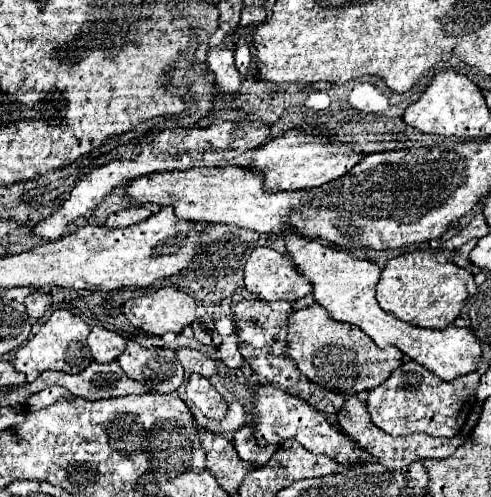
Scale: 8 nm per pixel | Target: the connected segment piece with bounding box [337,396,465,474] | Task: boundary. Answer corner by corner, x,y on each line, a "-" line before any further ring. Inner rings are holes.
355,396
345,398
343,408
337,412
337,424
339,424
339,428
343,428
343,432
347,436
351,436
377,462
381,462
389,470
399,470
401,474
407,474
409,466
413,462
417,462
417,460
425,460
425,458
447,458
447,456
451,456
465,442
463,434
459,434
455,438
433,438
433,436
423,436
423,434
411,434
411,436
401,436
401,438
389,436
383,430
375,428
373,420
371,420
371,414
367,410
367,404
361,402

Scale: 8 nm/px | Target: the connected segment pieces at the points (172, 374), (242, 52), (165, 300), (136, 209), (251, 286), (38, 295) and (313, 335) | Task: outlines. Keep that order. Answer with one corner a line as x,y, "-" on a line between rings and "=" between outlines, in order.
129,340
127,346
125,346
125,352
117,360
119,360
125,376
149,386
157,394
171,394
183,382
183,368
175,360
175,352
173,350
149,350
149,348
139,346
135,340
=
241,36
241,38
239,38
239,44
237,44
237,48
235,48
235,66
237,66
239,74
247,74
249,62
251,62
249,46
247,46
247,40
245,40
245,36
=
167,286
149,296
127,300
123,312
133,326
147,334
179,334
195,320
195,300
183,290
=
135,204
135,206
129,206
129,208
117,212
117,214
111,214
107,218
105,226
107,228
127,228
127,226
131,226
135,222
141,222
141,220
149,218
149,216
151,216
151,210
147,206
137,206
=
255,248
245,264
245,288
257,296
257,300
267,300
267,302
275,302
275,300
301,300
305,294
311,292
311,284
307,284
307,280
303,280
303,276
299,276
299,272
295,272
295,266
291,264
291,260
285,254
279,254
271,248
=
35,290
25,298
25,306
27,306
27,314
39,320
45,314
45,310
51,306
51,294
45,290
=
319,304
293,312
287,326
289,332
285,338
285,354
295,362
301,374
305,374
323,390
339,394
367,392
383,384
403,364
403,354
397,348
375,348
375,342
369,336
363,336
359,328
331,320
327,312
319,308

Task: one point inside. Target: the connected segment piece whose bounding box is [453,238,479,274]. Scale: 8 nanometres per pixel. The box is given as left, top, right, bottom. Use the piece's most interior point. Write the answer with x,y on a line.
460,258

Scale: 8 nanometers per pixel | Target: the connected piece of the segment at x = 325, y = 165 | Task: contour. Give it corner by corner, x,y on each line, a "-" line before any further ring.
293,128
283,136
265,142
249,160
249,168
265,176
267,192
283,192
283,190
315,188
325,182
331,182
349,172
361,158
363,154
357,152
353,144
333,142
329,136
317,134
313,130
303,132
299,128

